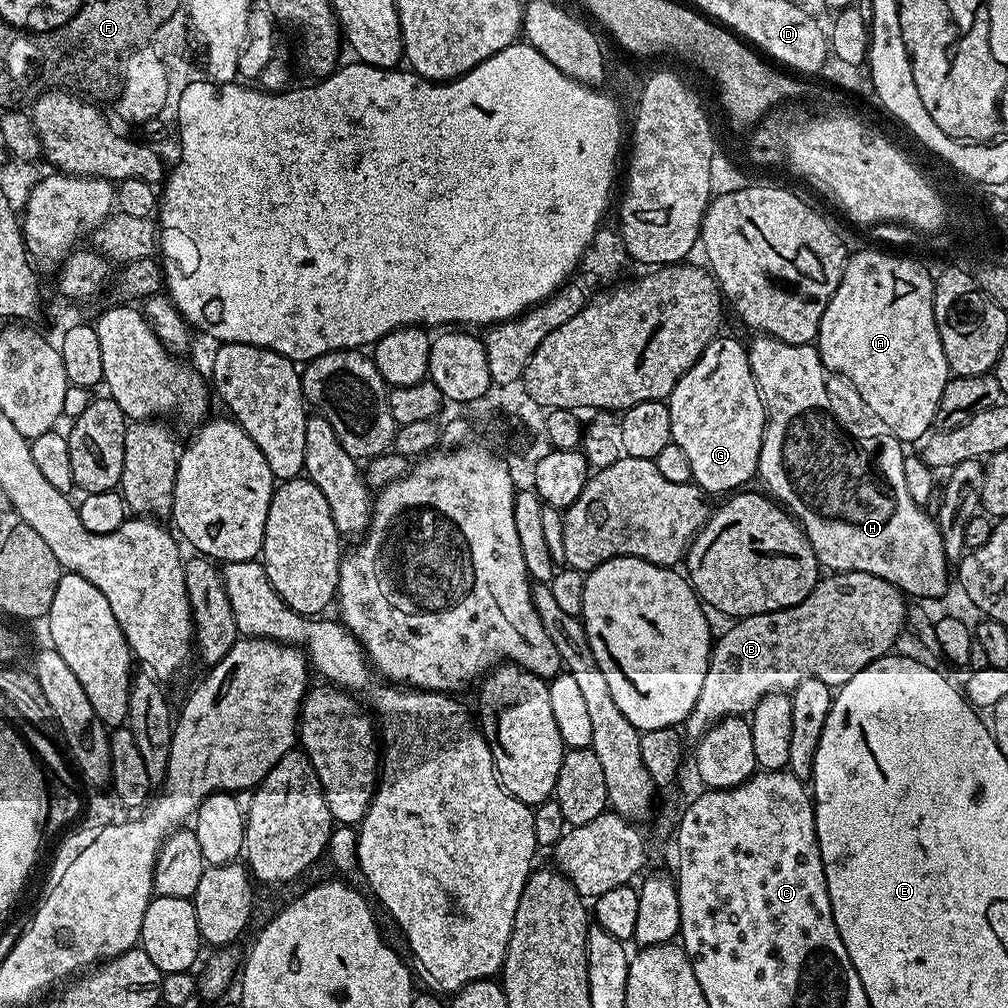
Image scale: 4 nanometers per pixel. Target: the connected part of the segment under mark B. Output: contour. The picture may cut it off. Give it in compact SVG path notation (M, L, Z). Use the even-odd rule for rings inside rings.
M852 571L821 577L814 590L793 608L737 619L733 623L736 625L726 629L721 636L719 633L712 645L702 691L698 693L698 702L694 702L694 710L682 725L683 731L689 737L699 738L727 716L747 717L762 698L796 688L810 678L826 682L833 690L839 689L841 684L850 682L858 670L889 655L897 647L906 628L905 607L903 593L892 583L864 571Z

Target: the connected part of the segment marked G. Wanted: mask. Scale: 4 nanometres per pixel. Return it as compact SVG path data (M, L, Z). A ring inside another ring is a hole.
M721 334L709 342L706 350L702 350L698 362L694 362L694 366L690 366L686 374L682 374L666 403L670 410L672 443L682 446L682 451L690 462L692 480L704 493L735 493L747 485L744 483L751 476L757 475L766 417L764 399L760 397L760 391L754 382L754 374L748 361L748 349L743 343L740 345L734 337L727 334Z

